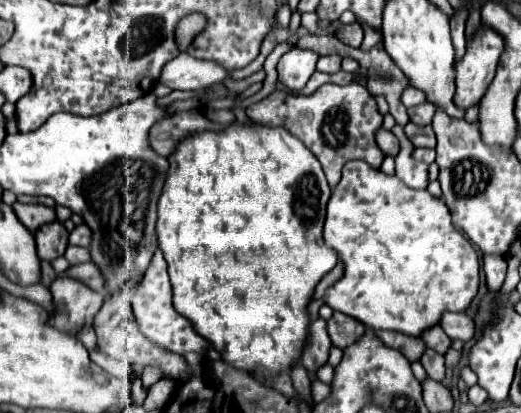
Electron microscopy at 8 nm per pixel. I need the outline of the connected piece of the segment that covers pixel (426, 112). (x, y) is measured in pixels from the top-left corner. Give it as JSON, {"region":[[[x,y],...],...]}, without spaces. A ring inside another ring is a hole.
{"region":[[[423,104],[423,106],[417,106],[417,108],[409,110],[411,122],[417,124],[417,126],[429,126],[433,114],[435,114],[435,106],[433,104]]]}

